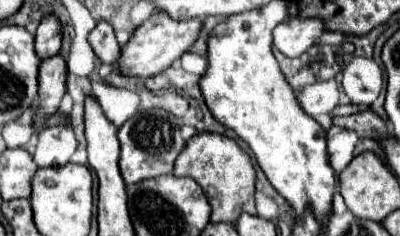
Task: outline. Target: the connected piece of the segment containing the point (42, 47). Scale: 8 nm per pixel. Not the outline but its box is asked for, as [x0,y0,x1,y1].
[35,17,61,59]

